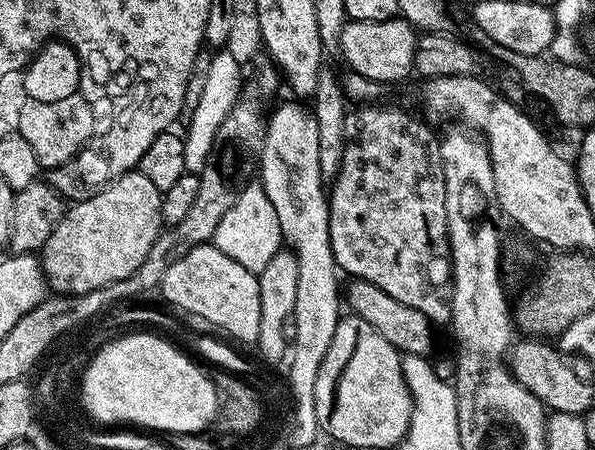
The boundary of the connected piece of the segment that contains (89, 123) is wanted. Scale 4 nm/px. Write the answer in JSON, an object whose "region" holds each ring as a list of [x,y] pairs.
{"region":[[[81,92],[57,101],[42,102],[27,98],[20,107],[23,136],[33,151],[39,168],[51,171],[71,162],[82,149],[89,134],[95,128],[91,106],[84,100]]]}

